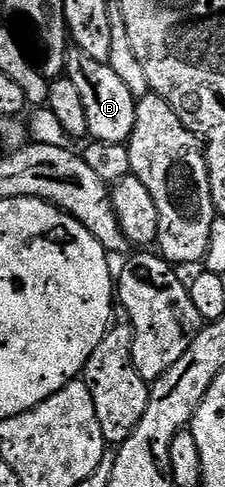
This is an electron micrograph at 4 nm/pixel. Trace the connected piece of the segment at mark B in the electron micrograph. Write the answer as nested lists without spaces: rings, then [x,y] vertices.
[[[69,48],[66,62],[66,75],[78,87],[82,94],[82,103],[86,107],[88,137],[102,143],[126,143],[134,131],[134,115],[138,98],[114,75],[112,66],[106,61],[90,59],[81,49]]]

